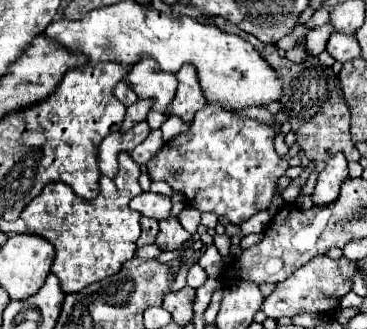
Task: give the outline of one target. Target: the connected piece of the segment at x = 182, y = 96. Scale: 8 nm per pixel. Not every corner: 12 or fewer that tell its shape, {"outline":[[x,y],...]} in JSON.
{"outline":[[196,68],[178,70],[178,90],[164,116],[192,122],[208,104],[202,96]]}

